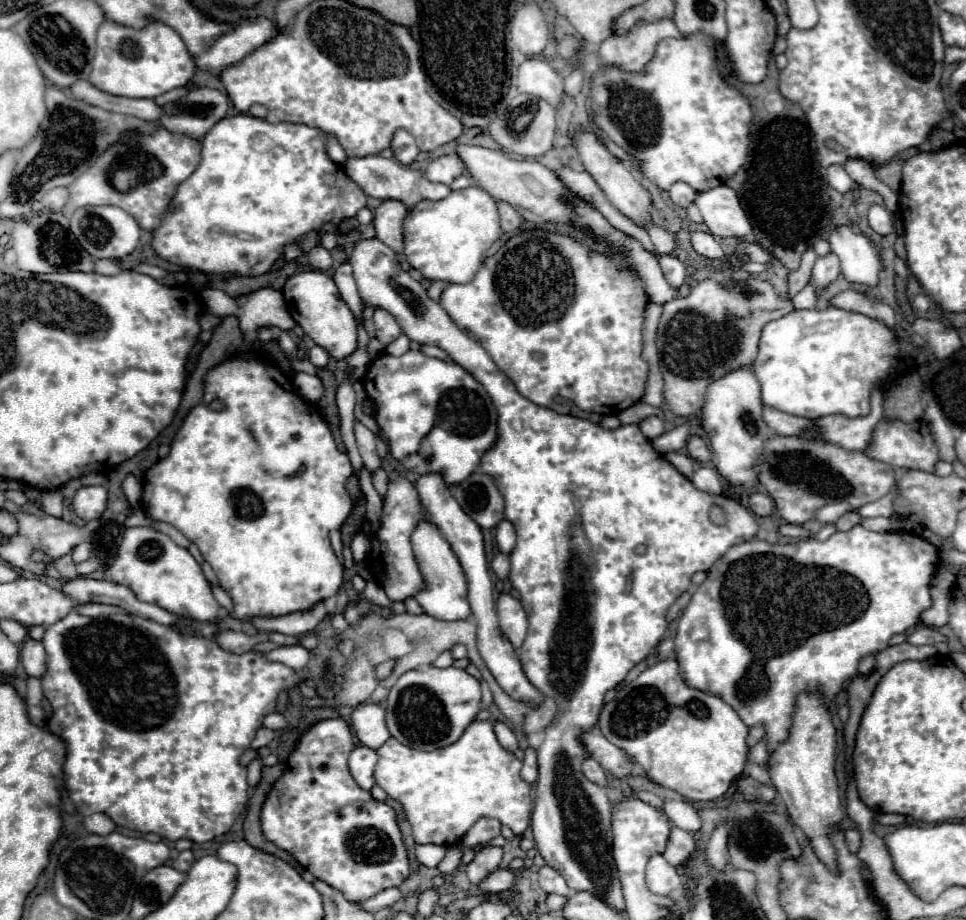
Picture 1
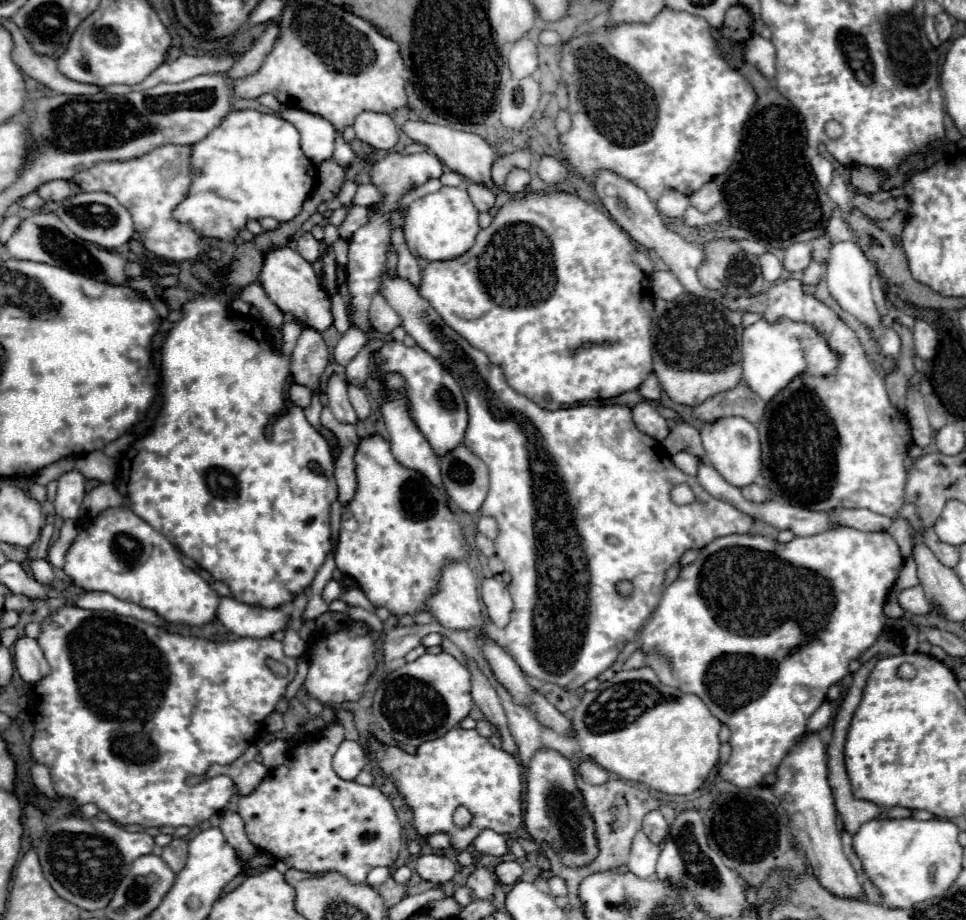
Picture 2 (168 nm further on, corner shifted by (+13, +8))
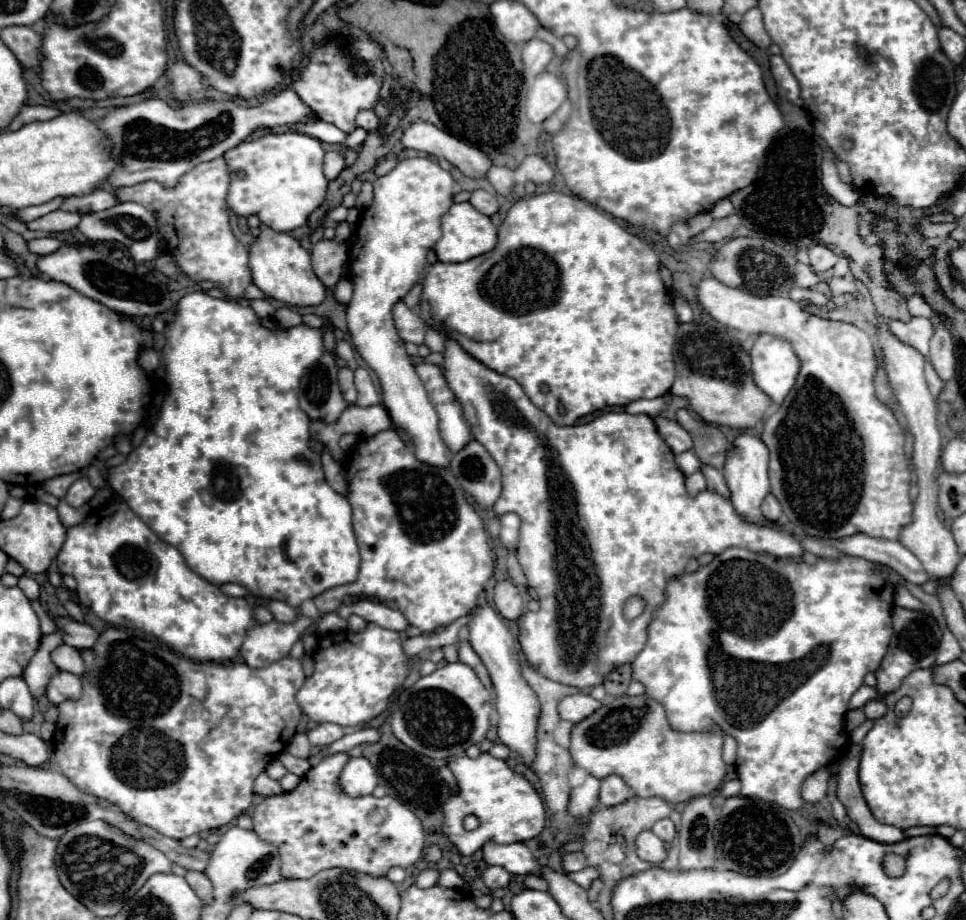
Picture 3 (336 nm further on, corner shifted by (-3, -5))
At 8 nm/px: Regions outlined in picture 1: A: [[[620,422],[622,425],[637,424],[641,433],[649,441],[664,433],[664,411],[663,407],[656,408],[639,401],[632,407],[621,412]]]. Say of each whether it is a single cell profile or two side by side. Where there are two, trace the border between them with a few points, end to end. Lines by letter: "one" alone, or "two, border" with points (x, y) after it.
A: two, border (663, 419), (656, 414), (651, 414), (636, 423)

